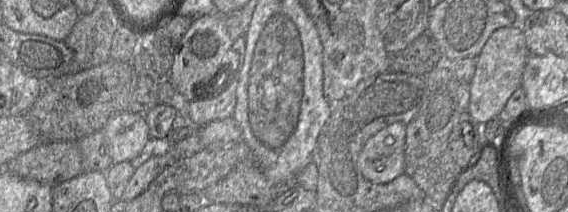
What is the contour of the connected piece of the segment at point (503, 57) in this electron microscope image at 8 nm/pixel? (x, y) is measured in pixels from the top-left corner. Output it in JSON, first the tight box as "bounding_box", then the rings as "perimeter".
{"bounding_box":[467,25,529,125],"perimeter":[[[520,25],[494,31],[476,58],[475,74],[469,83],[470,102],[467,112],[478,124],[485,125],[497,118],[511,95],[521,86],[521,77],[529,56]]]}

